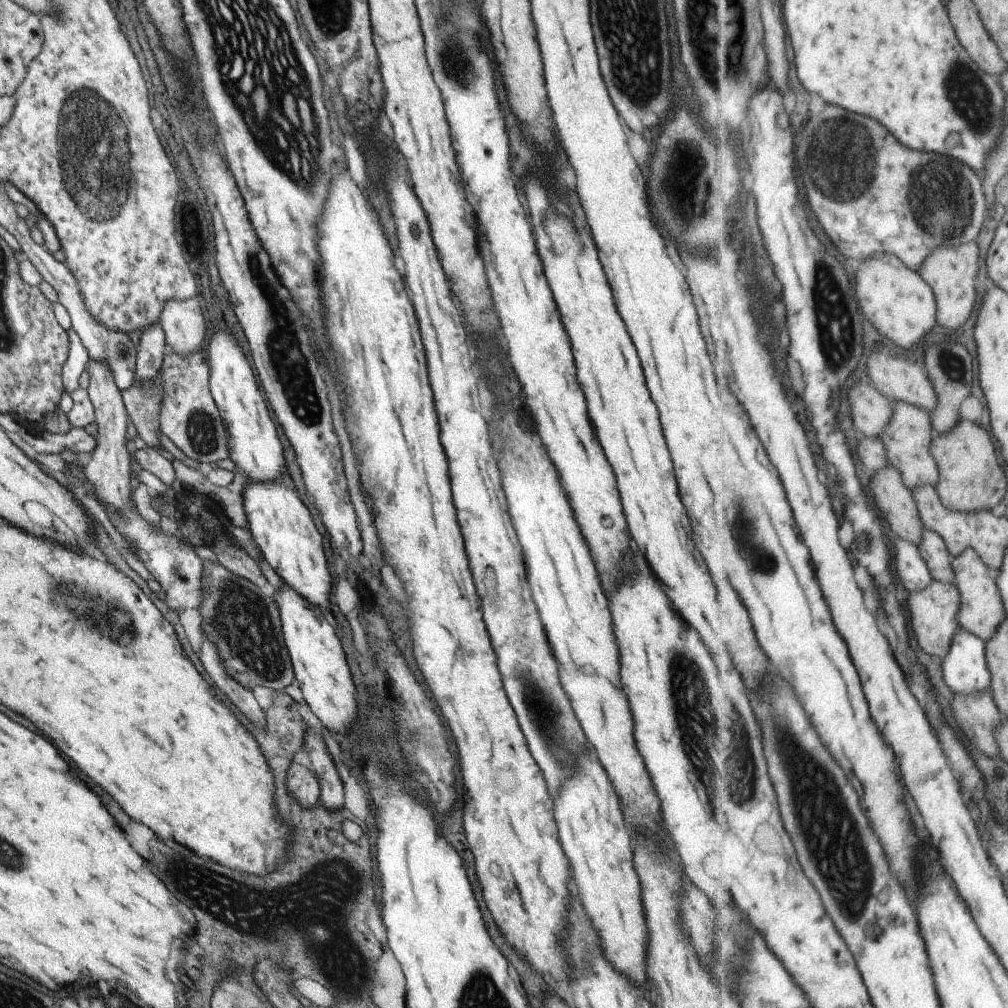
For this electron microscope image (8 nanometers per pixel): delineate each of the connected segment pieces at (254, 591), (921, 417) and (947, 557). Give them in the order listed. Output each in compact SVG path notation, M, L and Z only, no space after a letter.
M219 562L217 566L203 563L203 568L201 588L204 597L198 608L200 628L217 648L225 670L249 690L250 686L259 685L283 691L294 676L281 632L278 608L271 594L228 573Z
M894 401L894 413L889 424L879 438L884 442L889 464L893 465L912 489L933 485L940 481L940 470L930 451L935 432L932 430L932 417L927 409L905 401Z
M925 528L924 537L918 547L934 580L944 583L955 582L956 574L952 567L953 556L949 552L945 539L938 532Z

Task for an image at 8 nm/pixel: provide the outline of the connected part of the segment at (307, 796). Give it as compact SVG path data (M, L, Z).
M290 762L286 774L288 793L302 806L312 807L320 800L318 780L311 768Z

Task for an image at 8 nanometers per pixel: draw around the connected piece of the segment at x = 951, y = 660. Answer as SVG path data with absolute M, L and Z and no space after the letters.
M963 628L955 633L942 662L943 678L952 692L967 694L989 690L992 674L986 650L987 642L979 635Z

